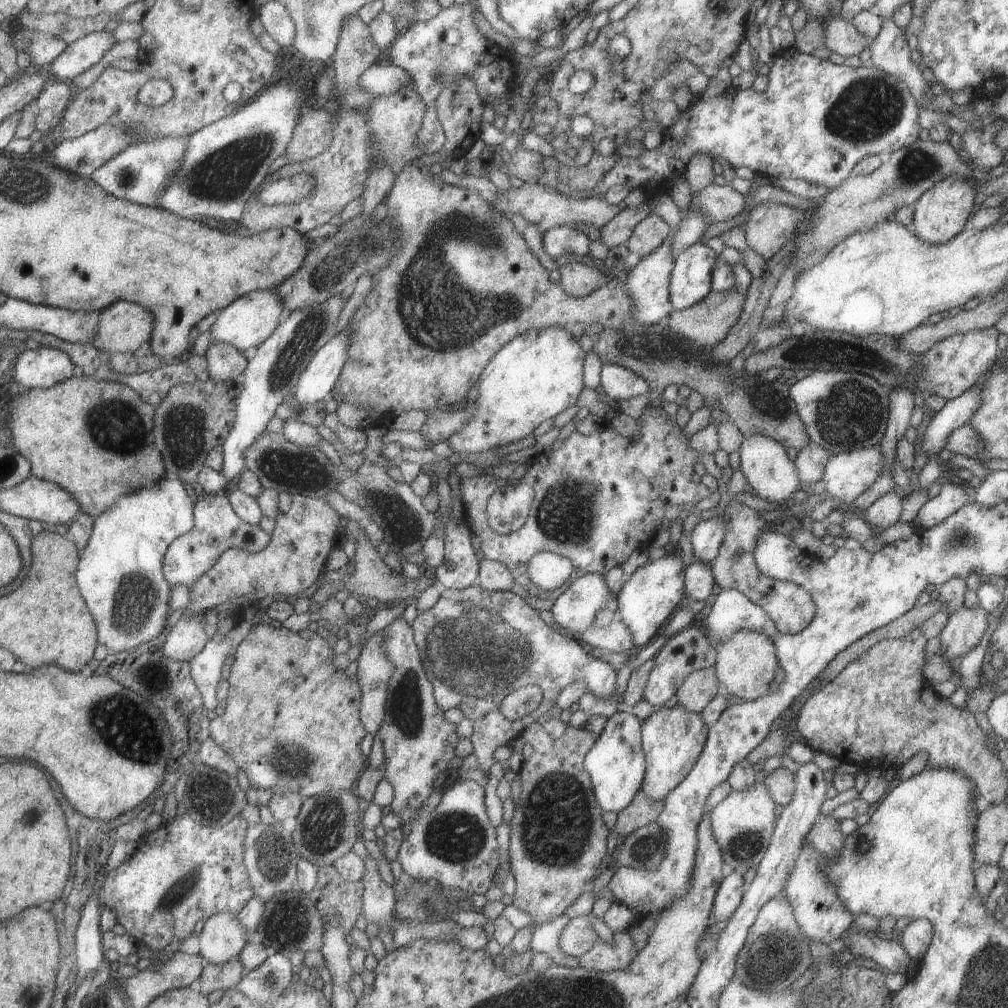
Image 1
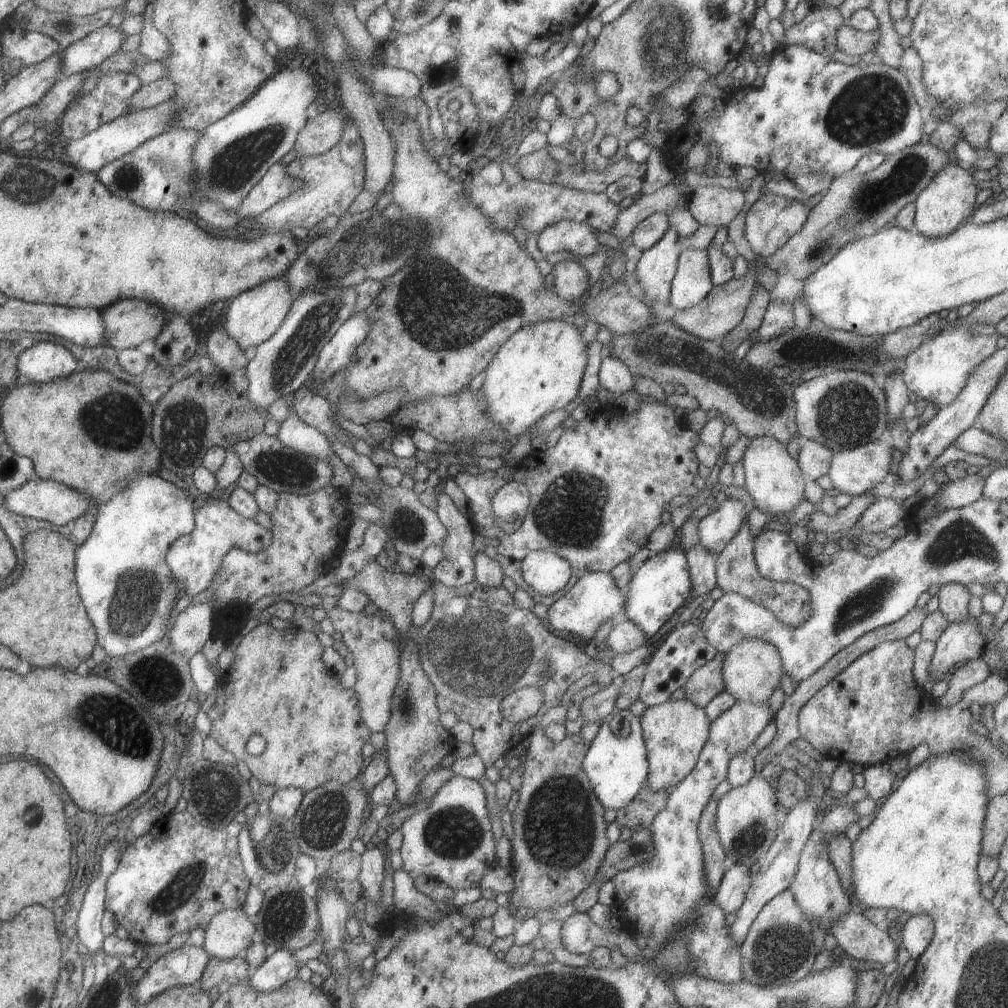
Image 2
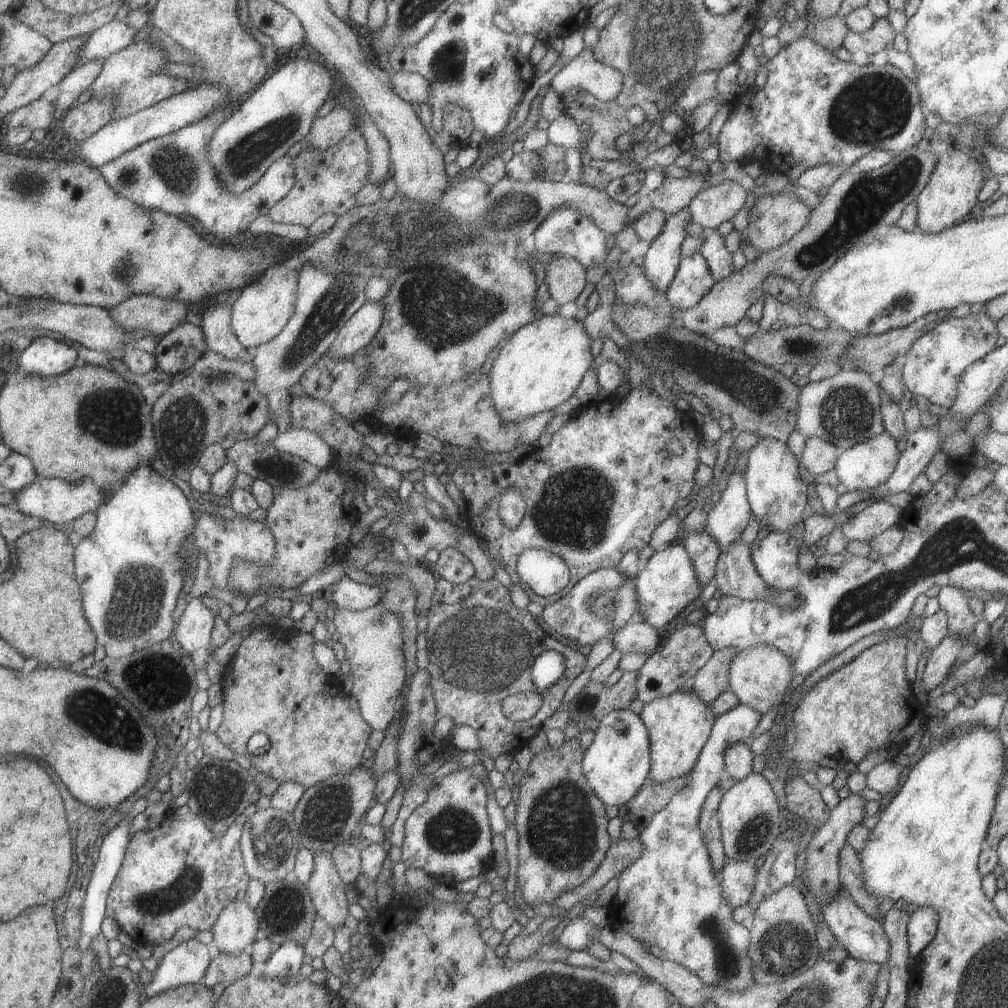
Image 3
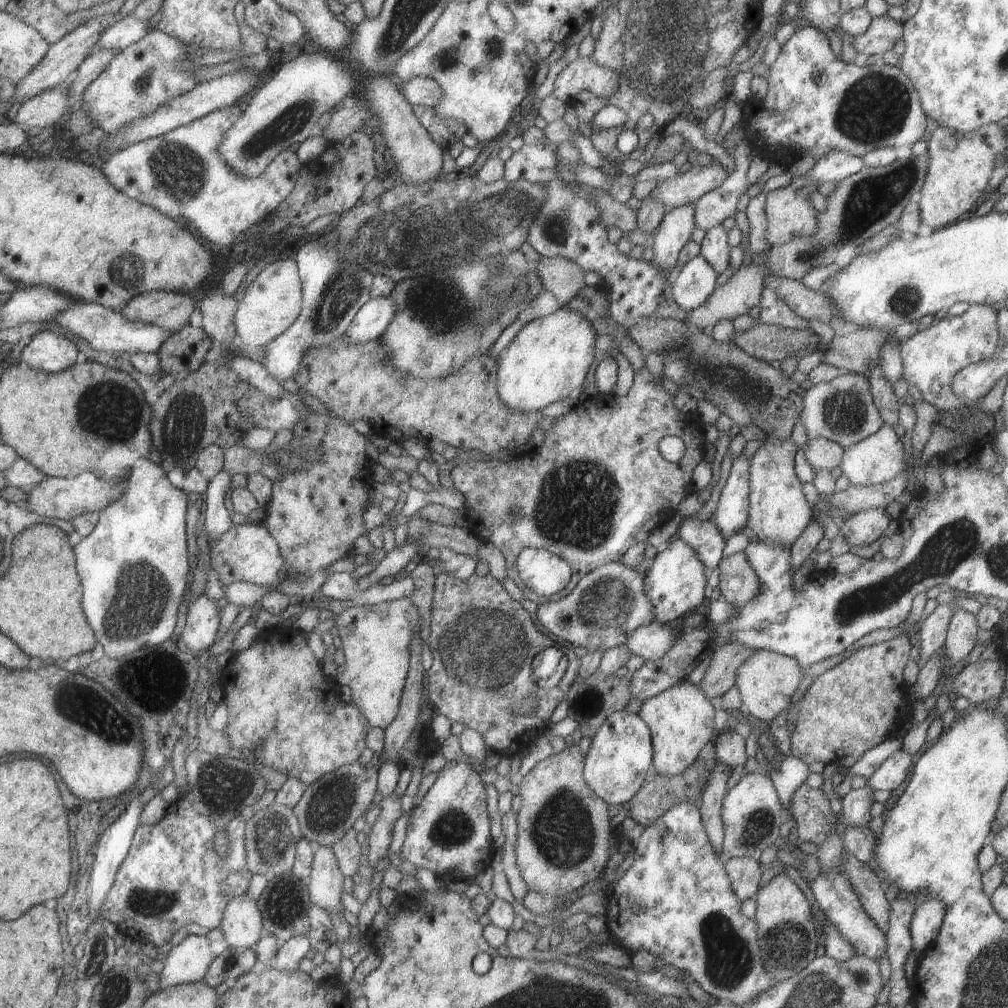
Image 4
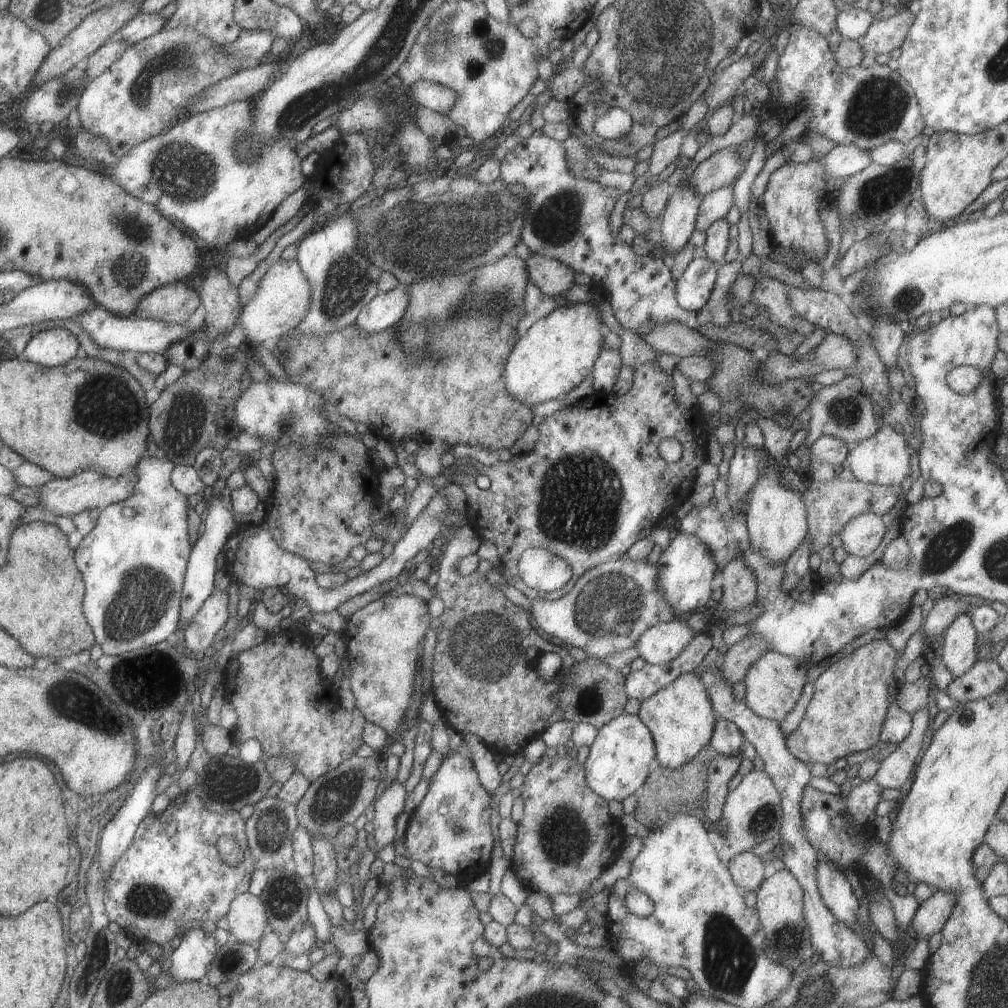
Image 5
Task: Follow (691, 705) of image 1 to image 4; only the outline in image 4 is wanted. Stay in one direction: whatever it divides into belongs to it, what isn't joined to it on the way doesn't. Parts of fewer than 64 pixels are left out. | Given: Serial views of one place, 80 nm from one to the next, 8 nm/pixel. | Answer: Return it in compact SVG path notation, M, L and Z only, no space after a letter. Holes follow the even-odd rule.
M725 643L716 648L699 684L709 700L720 697L734 685L736 670L753 651L739 643Z

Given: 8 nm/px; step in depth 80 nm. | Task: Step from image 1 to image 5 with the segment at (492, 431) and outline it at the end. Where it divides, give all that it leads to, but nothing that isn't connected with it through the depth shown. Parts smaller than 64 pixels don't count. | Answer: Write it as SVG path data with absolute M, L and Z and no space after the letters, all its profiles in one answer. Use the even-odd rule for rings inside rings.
M569 303L557 306L546 316L539 318L529 326L523 336L517 338L514 347L508 354L503 378L507 392L518 401L534 407L541 402L562 398L592 372L595 359L601 352L604 339L604 326L601 323L597 307L591 303Z

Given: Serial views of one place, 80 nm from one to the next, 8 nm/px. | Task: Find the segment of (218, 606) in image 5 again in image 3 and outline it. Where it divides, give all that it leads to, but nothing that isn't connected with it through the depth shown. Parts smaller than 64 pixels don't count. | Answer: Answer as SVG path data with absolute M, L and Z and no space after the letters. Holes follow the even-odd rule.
M193 597L188 600L171 636L175 645L187 654L205 648L211 640L211 628L215 618L201 599Z

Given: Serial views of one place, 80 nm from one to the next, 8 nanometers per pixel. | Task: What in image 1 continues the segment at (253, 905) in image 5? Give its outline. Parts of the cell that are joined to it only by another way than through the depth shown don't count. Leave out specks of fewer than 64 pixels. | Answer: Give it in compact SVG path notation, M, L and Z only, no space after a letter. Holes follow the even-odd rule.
M217 913L204 920L198 938L198 953L205 963L221 964L234 959L250 939L238 916Z

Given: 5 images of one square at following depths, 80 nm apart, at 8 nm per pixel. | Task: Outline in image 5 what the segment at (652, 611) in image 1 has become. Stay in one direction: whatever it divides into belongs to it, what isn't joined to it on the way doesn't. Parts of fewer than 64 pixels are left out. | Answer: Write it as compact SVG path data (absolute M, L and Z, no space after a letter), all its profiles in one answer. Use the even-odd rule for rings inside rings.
M678 532L657 559L657 564L657 586L660 593L663 593L667 599L668 605L671 606L675 618L683 612L689 612L710 603L711 580L717 570L716 561L708 546L695 535Z

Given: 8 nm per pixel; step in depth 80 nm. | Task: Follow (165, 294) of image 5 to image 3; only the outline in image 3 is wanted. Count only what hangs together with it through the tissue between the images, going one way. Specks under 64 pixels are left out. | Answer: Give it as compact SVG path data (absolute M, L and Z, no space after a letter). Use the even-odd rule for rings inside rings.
M151 293L131 295L110 309L111 316L126 331L142 330L163 337L187 314L187 303Z

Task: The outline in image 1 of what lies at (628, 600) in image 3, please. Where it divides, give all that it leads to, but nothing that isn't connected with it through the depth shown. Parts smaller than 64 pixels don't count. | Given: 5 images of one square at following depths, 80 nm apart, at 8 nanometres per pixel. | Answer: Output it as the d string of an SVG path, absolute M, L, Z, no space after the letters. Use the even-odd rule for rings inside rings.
M584 574L556 594L550 608L554 627L570 634L582 633L593 625L599 610L614 608L616 598L617 595L609 590L604 575Z

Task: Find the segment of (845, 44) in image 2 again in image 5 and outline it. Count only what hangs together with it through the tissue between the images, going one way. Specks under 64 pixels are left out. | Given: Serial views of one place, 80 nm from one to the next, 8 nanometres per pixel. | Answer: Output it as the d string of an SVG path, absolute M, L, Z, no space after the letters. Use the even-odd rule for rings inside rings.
M903 6L892 17L873 20L860 38L860 47L865 55L887 54L894 48L900 48L915 17L916 15Z

